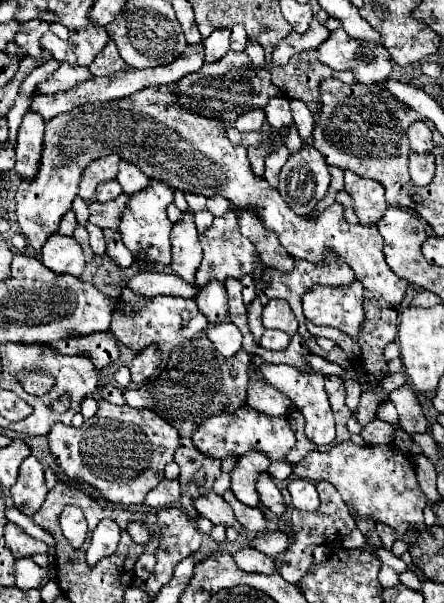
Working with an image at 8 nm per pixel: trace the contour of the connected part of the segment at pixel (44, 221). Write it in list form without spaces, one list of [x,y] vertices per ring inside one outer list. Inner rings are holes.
[[[176,86],[144,88],[128,98],[82,104],[66,114],[54,116],[46,122],[44,146],[38,172],[34,180],[22,180],[16,192],[16,214],[22,236],[30,246],[40,252],[44,242],[58,232],[62,216],[70,210],[72,200],[78,196],[80,176],[92,160],[108,154],[118,154],[122,160],[138,166],[148,178],[160,180],[174,190],[202,194],[206,198],[224,196],[234,208],[252,210],[260,222],[280,238],[288,254],[322,264],[328,254],[342,258],[364,286],[366,320],[358,336],[362,348],[362,366],[368,374],[386,376],[386,360],[382,350],[396,338],[398,310],[408,288],[408,282],[396,276],[384,260],[382,236],[376,226],[348,224],[344,206],[334,202],[316,218],[306,218],[288,208],[282,196],[268,184],[264,176],[252,172],[244,146],[236,146],[226,138],[226,124],[218,120],[198,118],[184,108],[178,108]]]

